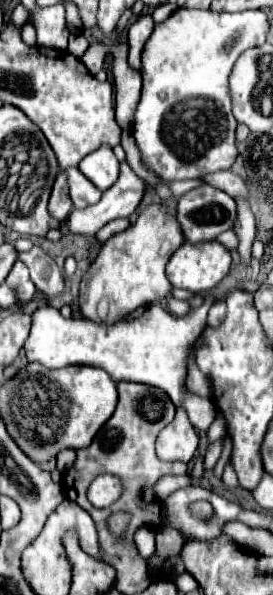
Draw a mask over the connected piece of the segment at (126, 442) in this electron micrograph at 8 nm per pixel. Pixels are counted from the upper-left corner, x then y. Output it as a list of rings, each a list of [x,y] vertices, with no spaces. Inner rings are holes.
[[[117,383],[117,391],[119,391],[119,405],[115,409],[115,413],[111,415],[111,419],[101,427],[99,431],[99,439],[95,437],[93,443],[85,449],[77,451],[77,459],[73,463],[71,471],[63,473],[63,491],[65,497],[75,501],[77,505],[81,505],[95,521],[97,531],[99,531],[99,543],[101,543],[101,551],[103,551],[103,561],[113,565],[117,569],[117,575],[121,577],[121,553],[127,551],[127,543],[121,537],[111,535],[107,526],[107,519],[112,513],[106,513],[105,509],[97,509],[91,507],[91,503],[87,498],[87,490],[89,483],[93,481],[95,475],[101,473],[113,473],[117,477],[123,479],[123,495],[121,495],[121,504],[118,500],[115,506],[111,507],[112,512],[127,511],[131,516],[129,527],[125,531],[125,535],[133,535],[137,531],[137,527],[141,525],[159,525],[161,513],[159,507],[149,507],[151,499],[153,499],[153,485],[161,475],[187,475],[187,465],[185,463],[165,463],[159,461],[155,455],[155,439],[157,433],[173,421],[175,417],[175,405],[169,399],[167,393],[163,393],[157,387],[149,387],[149,385],[141,385],[141,383]],[[145,397],[145,409],[141,407]]]

